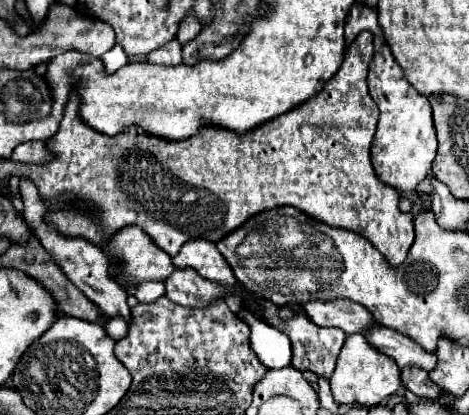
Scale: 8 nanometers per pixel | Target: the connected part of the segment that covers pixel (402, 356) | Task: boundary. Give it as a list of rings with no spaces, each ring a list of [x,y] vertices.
[[[379,326],[379,330],[371,330],[367,340],[371,342],[371,346],[375,346],[383,354],[391,356],[399,364],[399,368],[415,366],[415,368],[423,368],[423,370],[431,372],[437,366],[435,354],[429,354],[417,342],[413,342],[409,336],[405,336],[397,330]]]

